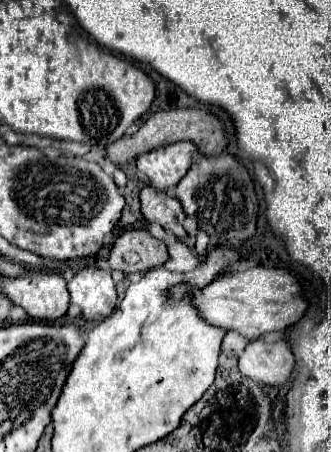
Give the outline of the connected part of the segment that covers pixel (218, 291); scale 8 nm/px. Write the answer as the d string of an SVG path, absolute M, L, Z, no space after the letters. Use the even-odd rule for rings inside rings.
M252 267L246 271L228 271L202 289L194 289L192 285L174 285L168 297L174 297L174 301L190 297L198 313L210 325L226 331L230 329L238 331L248 341L268 331L286 329L288 325L298 321L306 311L306 303L302 299L302 289L298 281L288 271L276 267Z

